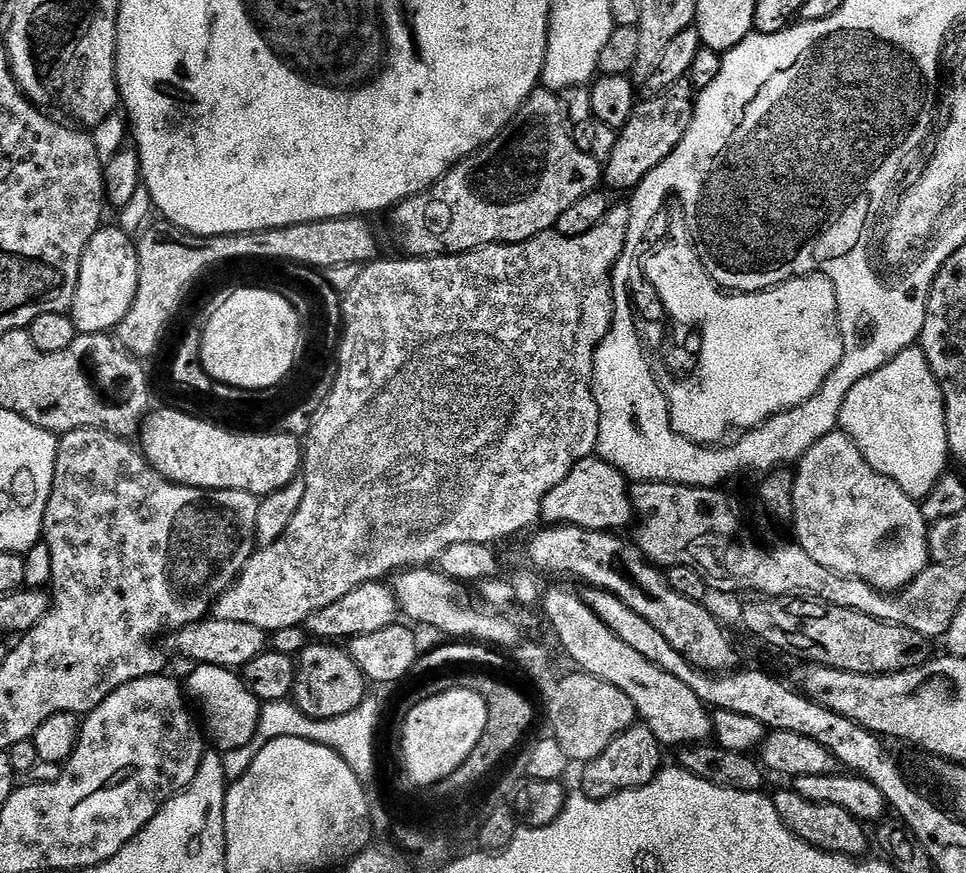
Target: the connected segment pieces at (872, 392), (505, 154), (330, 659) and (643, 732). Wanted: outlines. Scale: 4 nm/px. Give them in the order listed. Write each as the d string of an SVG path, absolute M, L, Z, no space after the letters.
M919 346L903 348L886 366L858 381L846 394L839 431L851 438L875 472L890 478L919 502L950 468L942 390Z
M543 86L536 87L500 135L450 168L431 188L391 209L392 236L404 251L401 253L408 258L446 256L485 248L488 244L520 244L543 232L553 231L558 218L562 218L562 210L574 206L578 198L597 191L602 180L601 161L578 150L571 135L563 127L560 129L552 124L556 116L558 120L557 97Z
M312 642L299 653L296 660L296 677L291 699L306 714L315 720L338 718L350 714L366 699L366 681L362 670L354 666L354 658L340 646L332 642Z
M637 722L620 734L597 759L588 761L581 771L579 791L592 800L604 800L616 792L646 786L661 769L660 751L662 746L655 734L646 724Z

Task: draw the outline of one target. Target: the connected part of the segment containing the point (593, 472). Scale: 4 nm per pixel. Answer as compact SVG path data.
M580 460L574 470L570 470L570 474L566 474L566 478L562 478L562 482L558 482L558 486L554 486L546 498L542 498L540 520L548 526L569 524L595 532L619 533L619 528L626 527L628 523L631 525L634 520L629 481L604 460Z

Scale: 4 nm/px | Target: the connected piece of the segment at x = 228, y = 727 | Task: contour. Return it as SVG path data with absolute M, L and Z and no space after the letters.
M196 664L193 669L188 676L186 692L191 699L192 696L196 699L196 704L200 707L200 716L204 719L202 728L207 739L211 743L213 740L217 744L213 745L224 754L246 746L246 742L250 742L250 738L254 738L258 730L262 702L254 694L250 694L243 679L231 668Z

